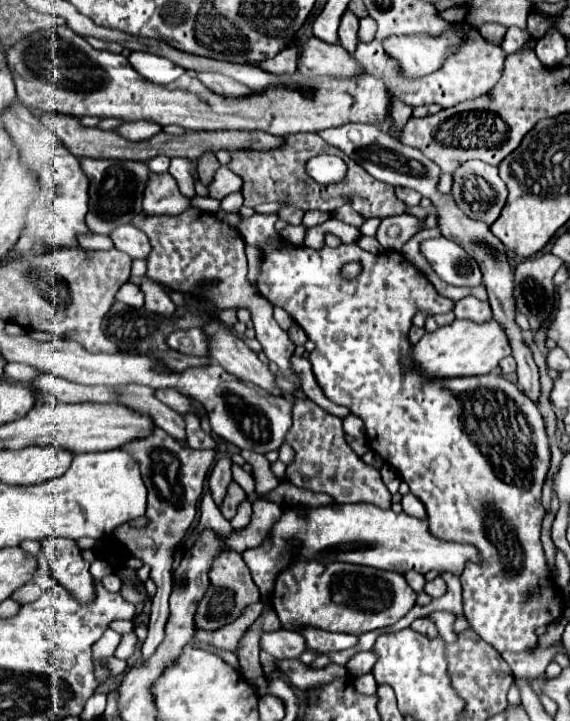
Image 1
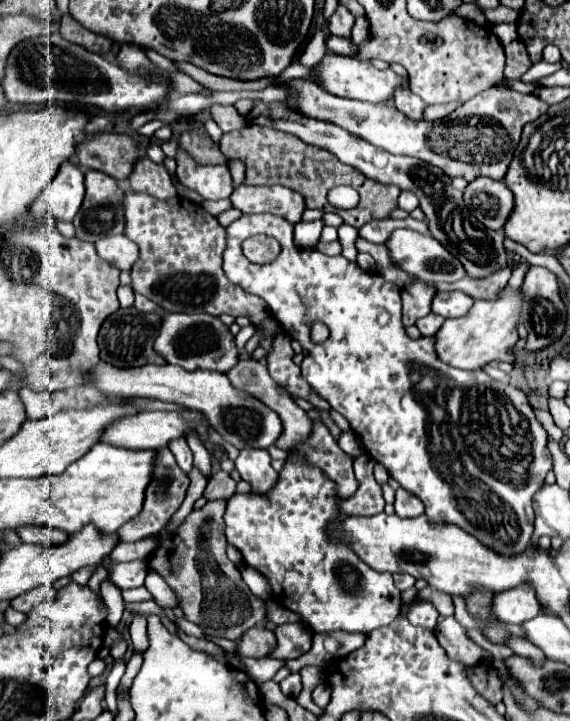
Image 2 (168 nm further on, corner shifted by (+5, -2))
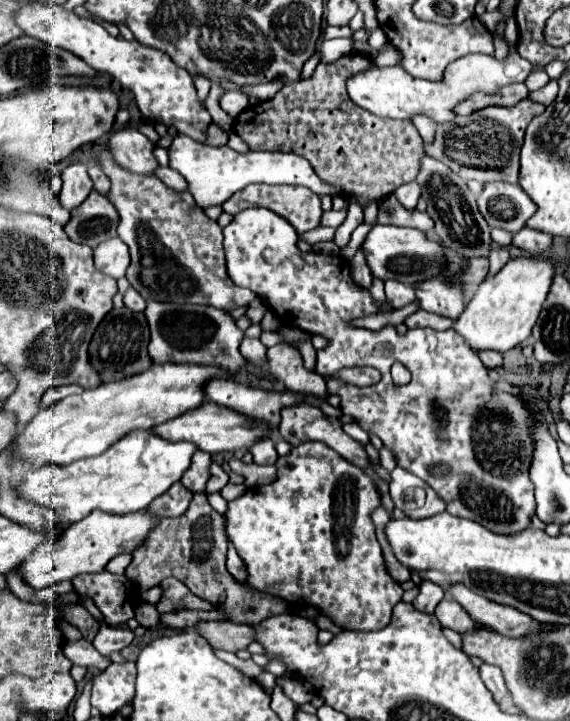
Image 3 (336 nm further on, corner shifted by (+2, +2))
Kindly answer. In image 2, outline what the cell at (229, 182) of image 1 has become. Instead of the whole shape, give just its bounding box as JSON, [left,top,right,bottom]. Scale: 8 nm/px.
[175,148,233,200]

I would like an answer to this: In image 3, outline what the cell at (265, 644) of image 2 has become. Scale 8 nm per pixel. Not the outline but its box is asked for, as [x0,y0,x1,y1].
[192,622,254,652]

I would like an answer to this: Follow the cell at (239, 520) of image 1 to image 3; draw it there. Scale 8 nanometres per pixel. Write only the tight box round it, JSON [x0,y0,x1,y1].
[226,442,402,630]

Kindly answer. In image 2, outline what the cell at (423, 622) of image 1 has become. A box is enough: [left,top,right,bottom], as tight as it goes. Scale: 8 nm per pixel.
[407,602,439,630]

